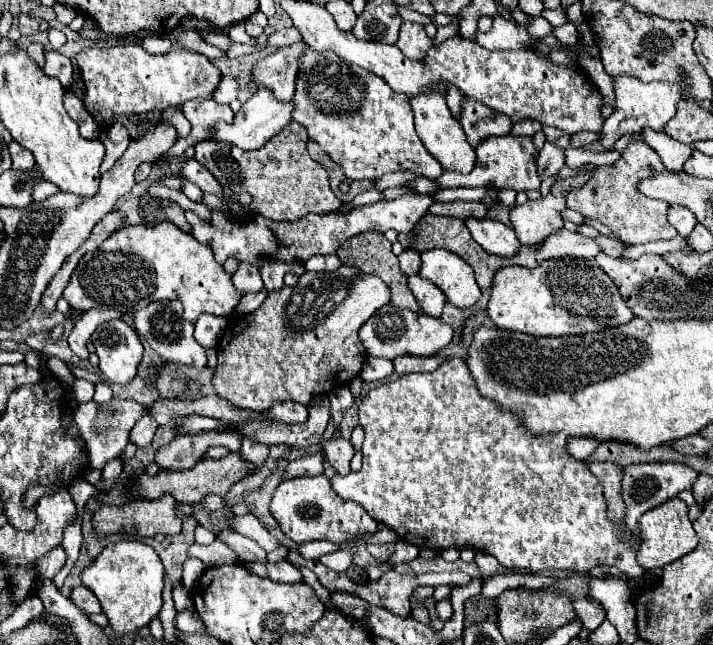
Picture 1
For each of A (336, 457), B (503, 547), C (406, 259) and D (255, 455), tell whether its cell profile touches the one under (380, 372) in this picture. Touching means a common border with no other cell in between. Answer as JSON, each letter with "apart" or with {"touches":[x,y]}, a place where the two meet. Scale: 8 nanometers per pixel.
{"A":"apart","B":{"touches":[388,379]},"C":"apart","D":"apart"}

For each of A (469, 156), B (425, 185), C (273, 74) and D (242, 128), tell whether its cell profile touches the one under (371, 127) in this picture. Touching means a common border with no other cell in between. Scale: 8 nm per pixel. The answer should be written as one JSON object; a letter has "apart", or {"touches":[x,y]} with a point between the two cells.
{"A":{"touches":[421,139]},"B":{"touches":[427,177]},"C":{"touches":[298,72]},"D":{"touches":[293,109]}}

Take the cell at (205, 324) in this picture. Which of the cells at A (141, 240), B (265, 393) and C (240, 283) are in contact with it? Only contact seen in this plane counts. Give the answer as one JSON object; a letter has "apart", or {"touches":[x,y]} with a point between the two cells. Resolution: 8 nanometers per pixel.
{"A":{"touches":[210,314]},"B":{"touches":[223,333]},"C":"apart"}

